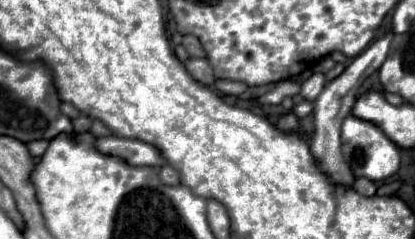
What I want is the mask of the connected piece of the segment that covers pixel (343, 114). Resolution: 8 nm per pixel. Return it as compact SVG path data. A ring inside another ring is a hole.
M389 32L387 36L375 40L365 52L361 52L357 58L353 58L349 62L349 66L345 68L345 72L341 76L337 76L335 80L327 82L323 92L319 94L319 98L313 102L313 122L315 122L315 136L311 140L311 152L319 164L319 168L323 172L329 174L329 180L335 184L343 184L343 186L351 186L353 184L353 174L347 166L347 162L341 156L341 122L351 114L353 104L357 100L357 92L361 88L361 84L365 82L367 76L371 76L375 70L381 68L381 64L387 58L389 52L389 44L391 44L393 34Z

